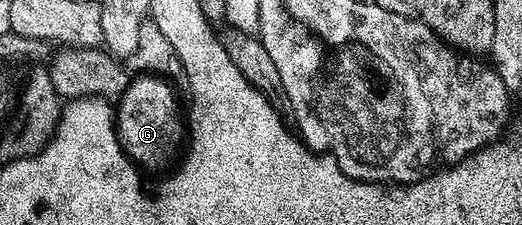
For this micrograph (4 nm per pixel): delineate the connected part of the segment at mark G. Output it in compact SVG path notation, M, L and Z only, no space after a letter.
M142 73L130 79L128 87L117 101L115 119L119 143L128 158L140 167L159 168L165 165L170 151L181 136L177 100L170 86L159 75Z

